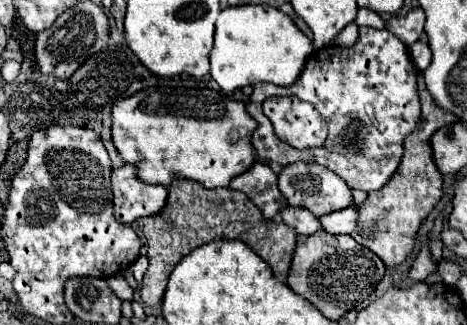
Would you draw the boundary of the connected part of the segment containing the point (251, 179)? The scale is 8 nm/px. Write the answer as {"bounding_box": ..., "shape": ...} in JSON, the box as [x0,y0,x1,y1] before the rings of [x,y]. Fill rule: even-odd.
{"bounding_box":[229,162,287,218],"shape":[[[255,162],[247,172],[233,178],[229,188],[245,192],[265,218],[273,218],[283,206],[287,206],[287,200],[277,188],[275,172],[263,162]]]}

